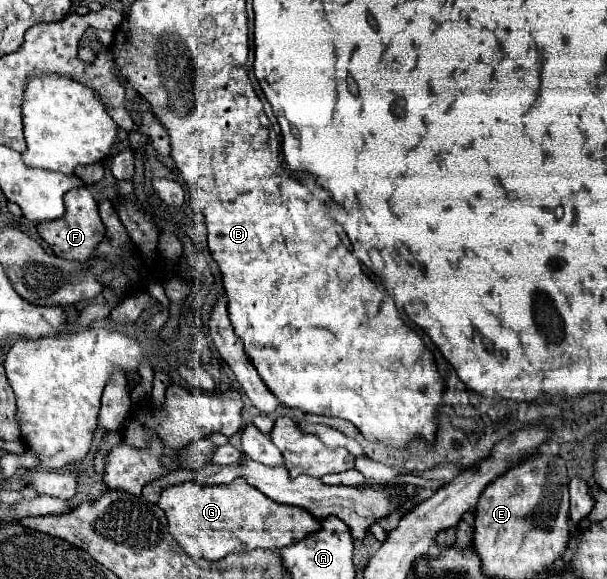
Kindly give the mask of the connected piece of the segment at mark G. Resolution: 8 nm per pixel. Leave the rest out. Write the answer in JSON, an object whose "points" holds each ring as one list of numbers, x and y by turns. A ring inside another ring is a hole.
{"points":[[243,478,231,484,203,486,183,482,161,492,159,508,165,510,169,532,177,544,191,556,221,560,231,552,249,552,255,548,285,548,319,530,319,522,301,508,275,504]]}

